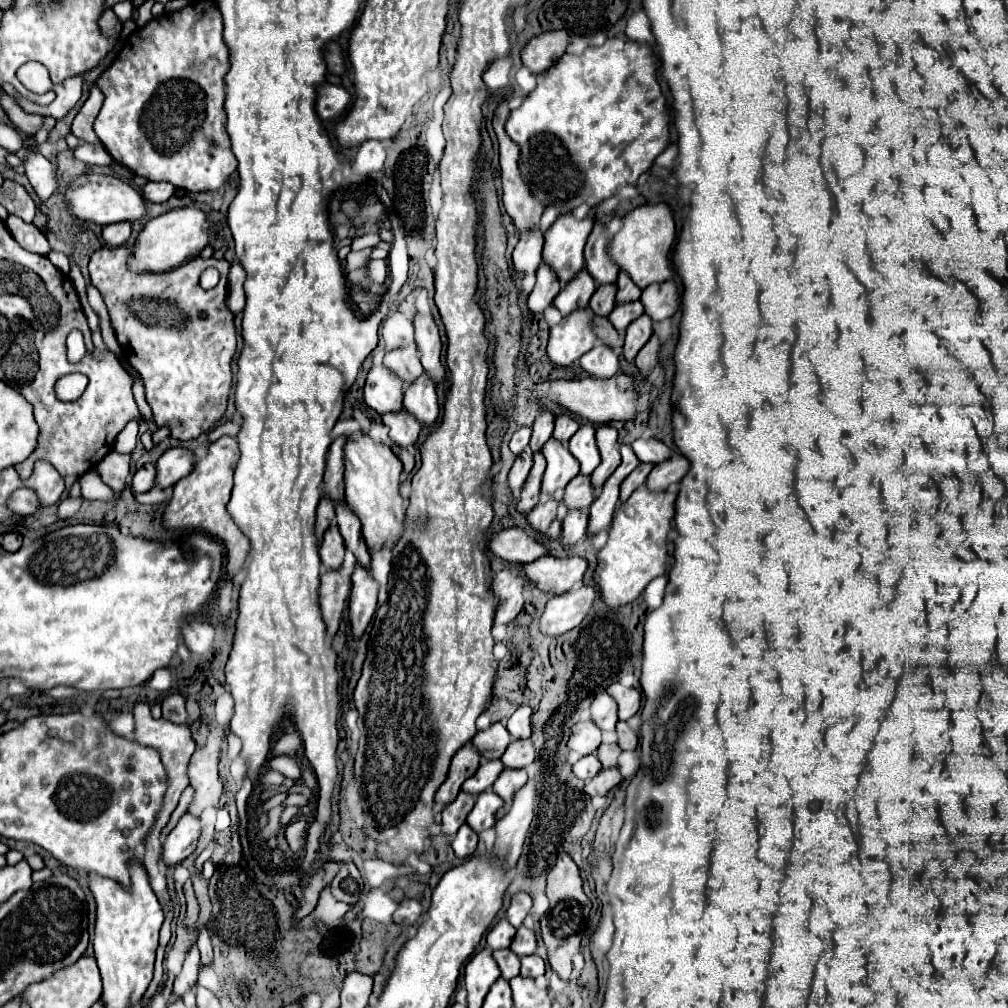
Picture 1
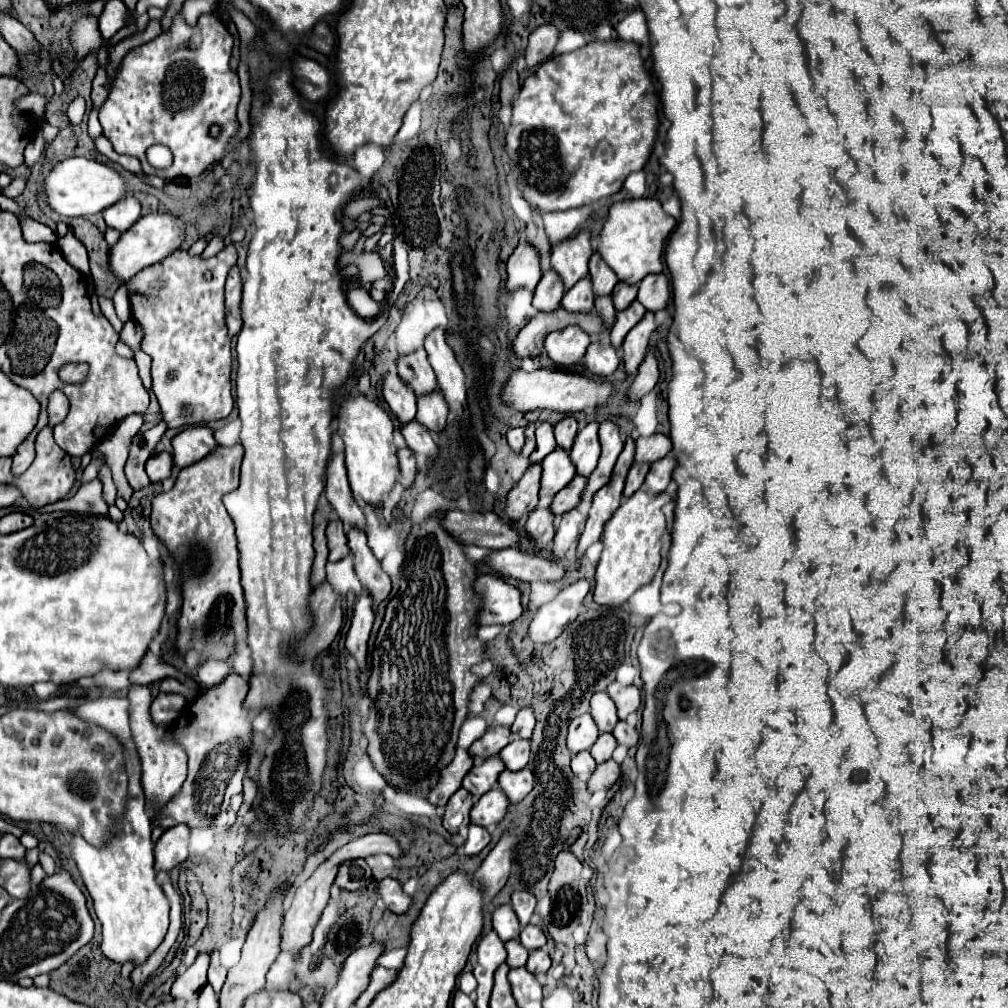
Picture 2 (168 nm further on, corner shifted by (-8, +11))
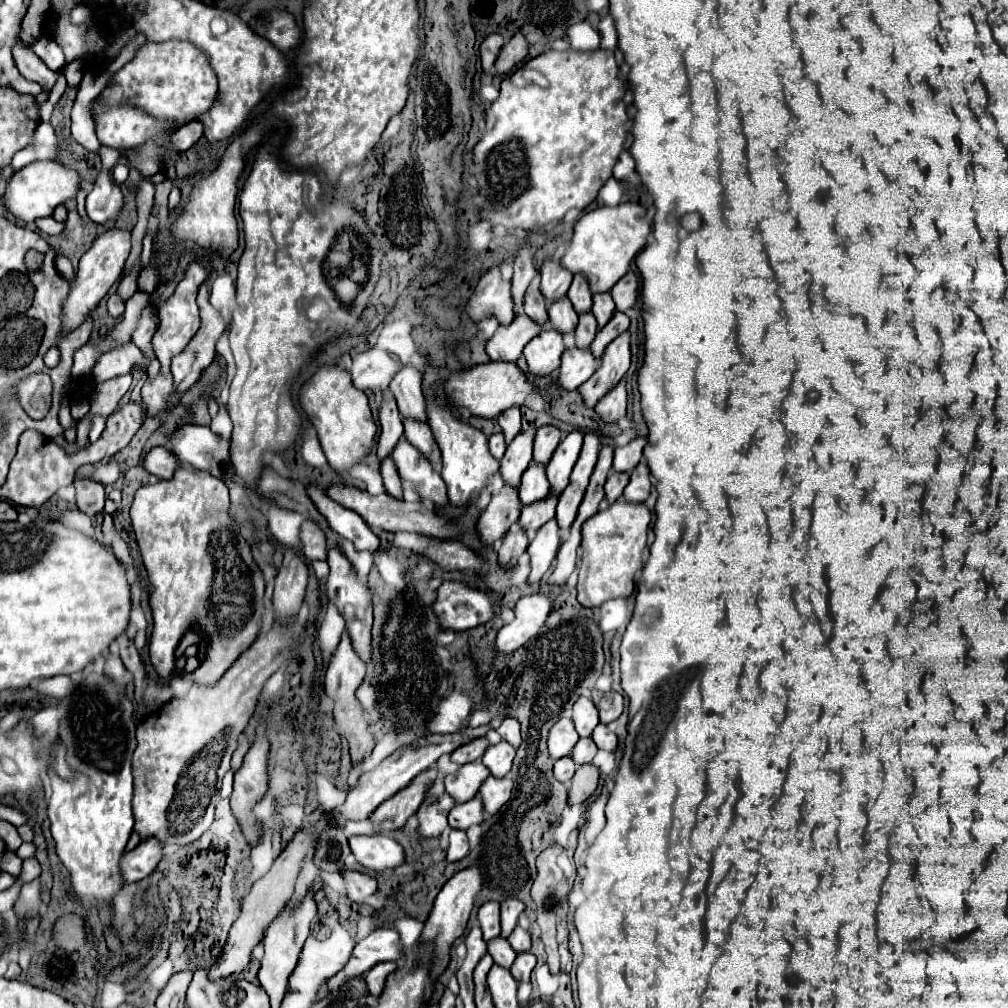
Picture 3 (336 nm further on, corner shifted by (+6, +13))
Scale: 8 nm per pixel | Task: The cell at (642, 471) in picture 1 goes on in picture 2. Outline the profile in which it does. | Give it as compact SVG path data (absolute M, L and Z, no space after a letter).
M633 463L633 467L629 469L629 475L627 475L627 481L625 481L623 495L631 497L643 485L647 473L649 473L649 465L647 463Z

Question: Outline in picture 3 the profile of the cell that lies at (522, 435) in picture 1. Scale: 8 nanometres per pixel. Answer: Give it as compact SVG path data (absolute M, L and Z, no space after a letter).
M497 433L497 435L491 435L489 437L489 453L495 457L495 459L501 459L503 453L505 453L505 439L503 439L503 433Z

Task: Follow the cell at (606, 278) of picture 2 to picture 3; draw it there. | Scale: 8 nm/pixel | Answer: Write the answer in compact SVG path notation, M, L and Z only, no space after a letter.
M577 275L577 277L573 277L573 283L571 283L571 287L569 287L569 293L567 293L567 297L569 297L569 301L573 303L573 309L581 315L581 313L587 313L589 309L591 309L591 291L589 291L589 287L587 287L587 281L585 281L585 277L581 277L581 275Z

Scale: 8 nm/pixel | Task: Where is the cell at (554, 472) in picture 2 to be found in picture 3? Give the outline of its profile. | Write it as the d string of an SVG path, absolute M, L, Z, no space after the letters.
M531 463L519 485L519 501L521 505L531 505L535 501L545 499L547 495L549 495L549 481L545 475L545 467L537 467L537 463Z

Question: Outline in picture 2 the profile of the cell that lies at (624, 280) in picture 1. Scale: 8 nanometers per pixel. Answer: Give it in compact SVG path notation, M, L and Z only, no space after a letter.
M619 281L619 285L615 285L615 289L613 289L613 303L615 303L617 311L625 309L625 305L631 303L635 297L637 297L637 285Z

